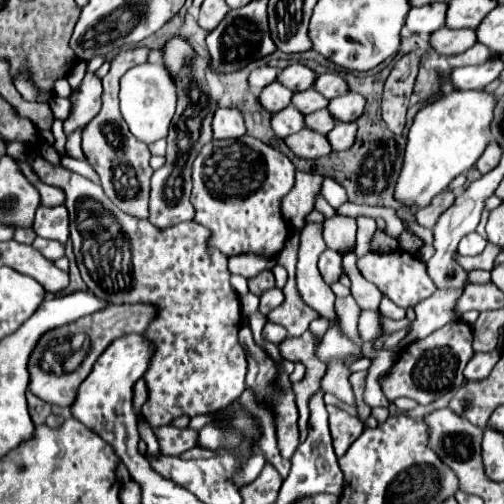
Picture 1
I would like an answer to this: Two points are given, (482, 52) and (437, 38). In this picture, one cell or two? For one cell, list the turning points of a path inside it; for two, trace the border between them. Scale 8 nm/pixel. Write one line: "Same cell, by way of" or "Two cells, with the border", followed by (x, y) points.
Two cells, with the border (445, 59), (451, 55), (464, 53), (478, 42)

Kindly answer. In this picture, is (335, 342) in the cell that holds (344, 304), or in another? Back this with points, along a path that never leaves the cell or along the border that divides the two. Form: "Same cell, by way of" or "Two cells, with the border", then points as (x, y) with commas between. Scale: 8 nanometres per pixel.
Two cells, with the border (338, 318), (340, 319), (340, 326), (342, 327), (341, 331), (344, 334), (346, 334), (346, 336), (349, 336), (357, 345), (360, 346)

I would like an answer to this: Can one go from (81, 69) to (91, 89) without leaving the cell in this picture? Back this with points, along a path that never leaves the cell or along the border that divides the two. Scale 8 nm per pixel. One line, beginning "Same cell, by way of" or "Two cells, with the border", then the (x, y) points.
Two cells, with the border (73, 91), (78, 91), (81, 88), (83, 79), (85, 78), (85, 75), (88, 72)

